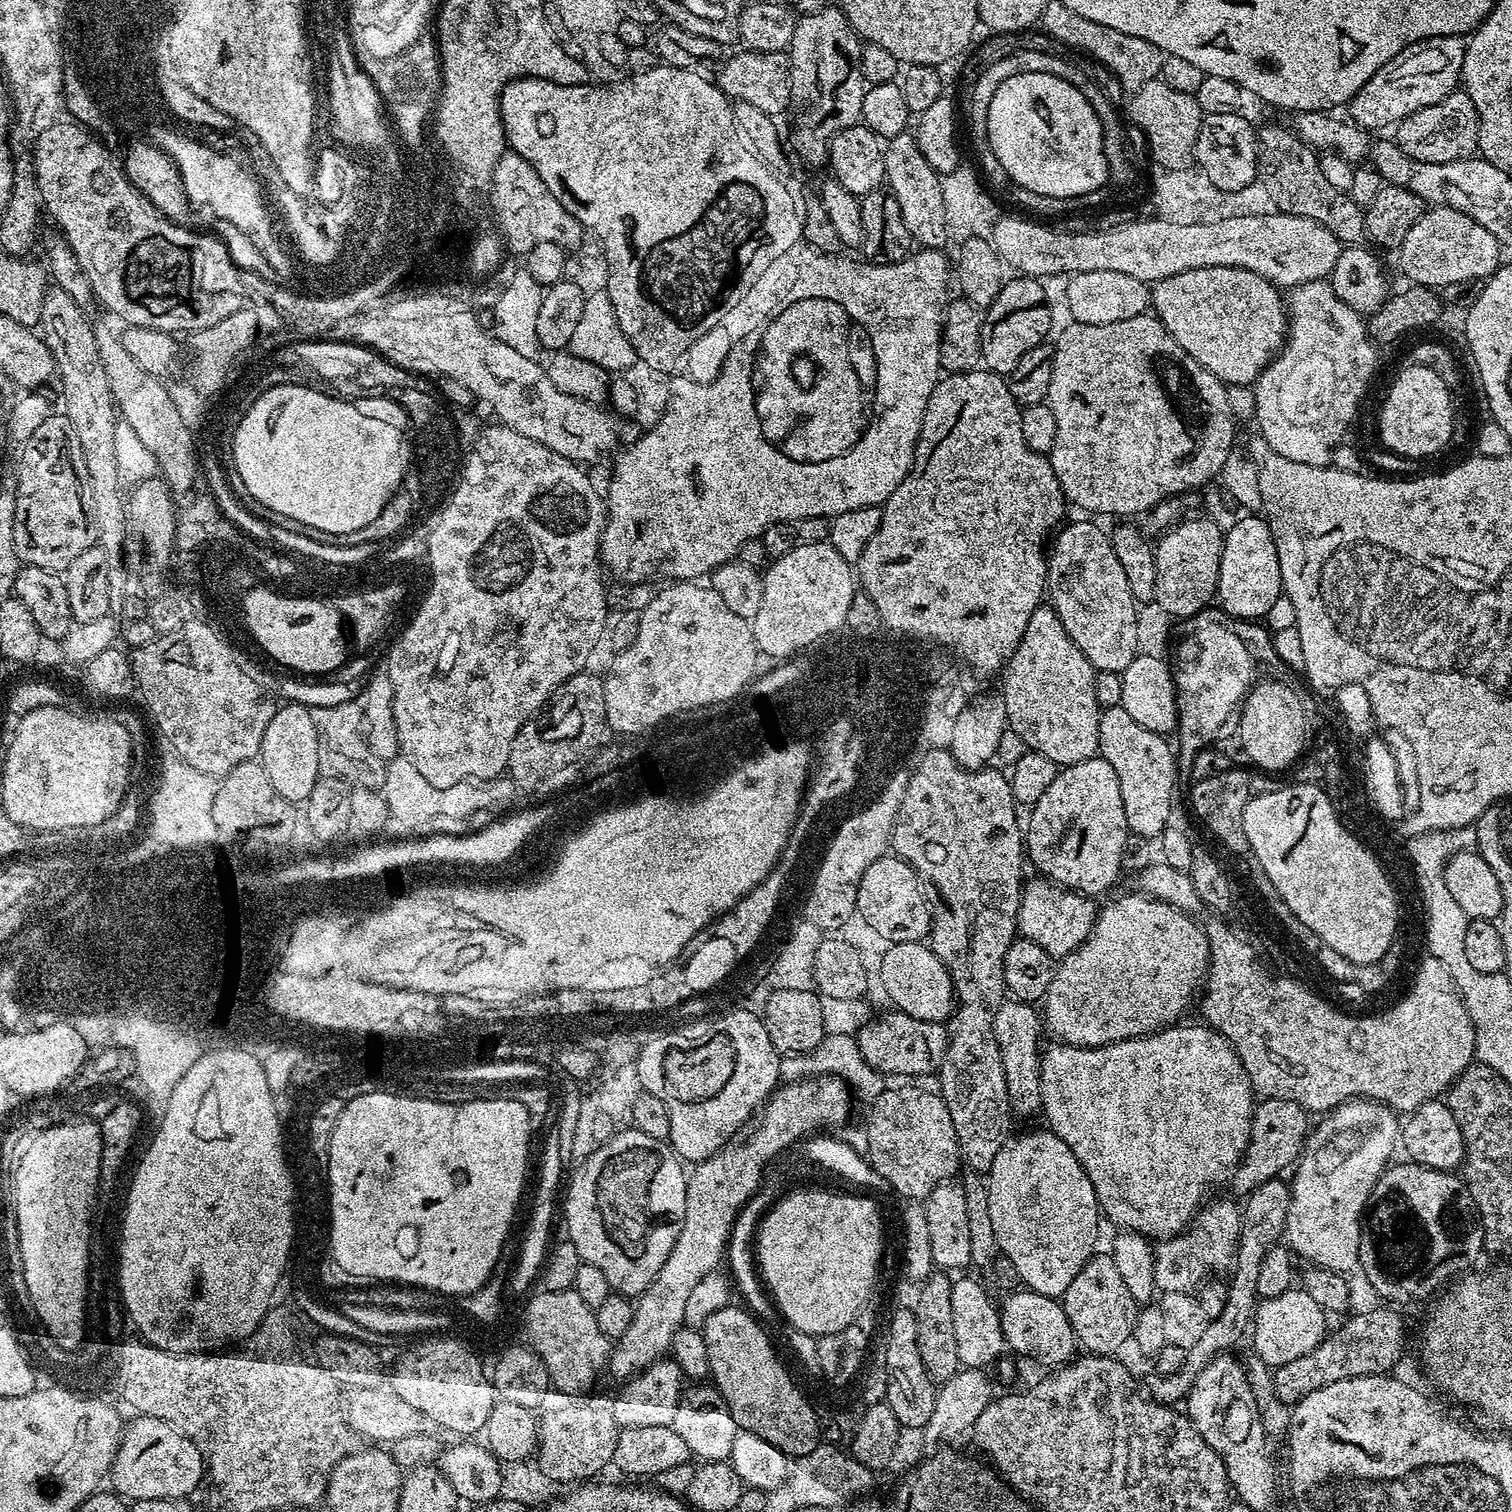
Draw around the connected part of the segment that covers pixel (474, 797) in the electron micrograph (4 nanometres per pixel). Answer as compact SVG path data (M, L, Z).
M403 758L390 760L387 761L386 767L388 773L384 779L382 797L385 800L385 806L388 807L391 823L396 823L404 831L401 833L407 834L409 837L462 835L474 832L489 818L495 817L500 812L498 811L500 807L504 807L504 810L511 809L513 807L511 804L515 802L516 796L518 797L516 783L511 778L497 778L487 782L465 782L449 788L439 788L430 786L430 782L426 782L426 778L422 778L422 774L418 774L418 770L414 770L414 766L409 760Z

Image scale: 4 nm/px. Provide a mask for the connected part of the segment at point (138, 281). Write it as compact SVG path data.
M77 122L71 127L64 125L64 127L59 128L46 127L39 129L38 135L34 140L36 181L38 182L40 202L43 211L46 213L47 219L49 216L50 219L56 220L57 226L60 227L60 230L58 230L59 235L69 244L70 250L73 251L75 258L78 260L78 266L81 267L81 270L86 274L86 278L89 279L93 297L95 297L97 301L101 300L101 302L117 316L115 319L123 322L125 325L156 328L158 331L171 334L179 334L178 332L195 334L200 332L203 328L209 328L218 322L222 322L226 318L230 318L230 314L241 311L241 309L245 307L245 277L230 258L226 246L220 241L220 237L215 234L209 234L207 231L205 231L206 233L191 232L191 227L176 224L172 220L167 220L163 214L128 181L128 176L124 173L121 161L117 159L117 157L115 160L103 147L107 148L91 131L85 128L83 124Z

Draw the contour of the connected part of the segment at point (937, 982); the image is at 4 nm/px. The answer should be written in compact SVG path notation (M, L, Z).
M924 942L887 945L878 966L878 980L897 1011L919 1021L945 1023L955 1011L955 992L948 968Z

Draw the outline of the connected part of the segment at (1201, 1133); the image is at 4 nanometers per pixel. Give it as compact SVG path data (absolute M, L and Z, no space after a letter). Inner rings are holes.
M1177 1022L1167 1028L1160 1029L1159 1032L1151 1036L1134 1036L1131 1040L1123 1040L1122 1042L1114 1042L1113 1044L1107 1044L1101 1048L1074 1048L1070 1044L1063 1042L1052 1042L1052 1045L1043 1049L1040 1057L1040 1081L1042 1082L1042 1102L1040 1107L1042 1109L1042 1116L1048 1119L1047 1127L1062 1140L1066 1142L1067 1146L1070 1146L1070 1150L1074 1152L1074 1156L1081 1163L1082 1169L1085 1171L1087 1178L1093 1184L1094 1194L1097 1195L1097 1202L1100 1207L1101 1213L1112 1224L1117 1224L1115 1227L1120 1230L1127 1230L1130 1232L1141 1232L1144 1236L1149 1238L1167 1238L1169 1236L1177 1236L1180 1232L1183 1232L1189 1224L1192 1223L1197 1212L1202 1207L1202 1201L1205 1199L1204 1192L1208 1192L1215 1186L1219 1180L1227 1181L1230 1173L1242 1159L1244 1159L1244 1152L1247 1150L1249 1140L1251 1138L1251 1122L1254 1109L1254 1093L1252 1090L1252 1084L1248 1080L1246 1070L1242 1066L1242 1062L1238 1058L1238 1054L1230 1046L1230 1042L1226 1039L1221 1032L1214 1031L1213 1028L1209 1028L1207 1024L1203 1022L1197 1022L1197 1024L1184 1024L1185 1022Z

